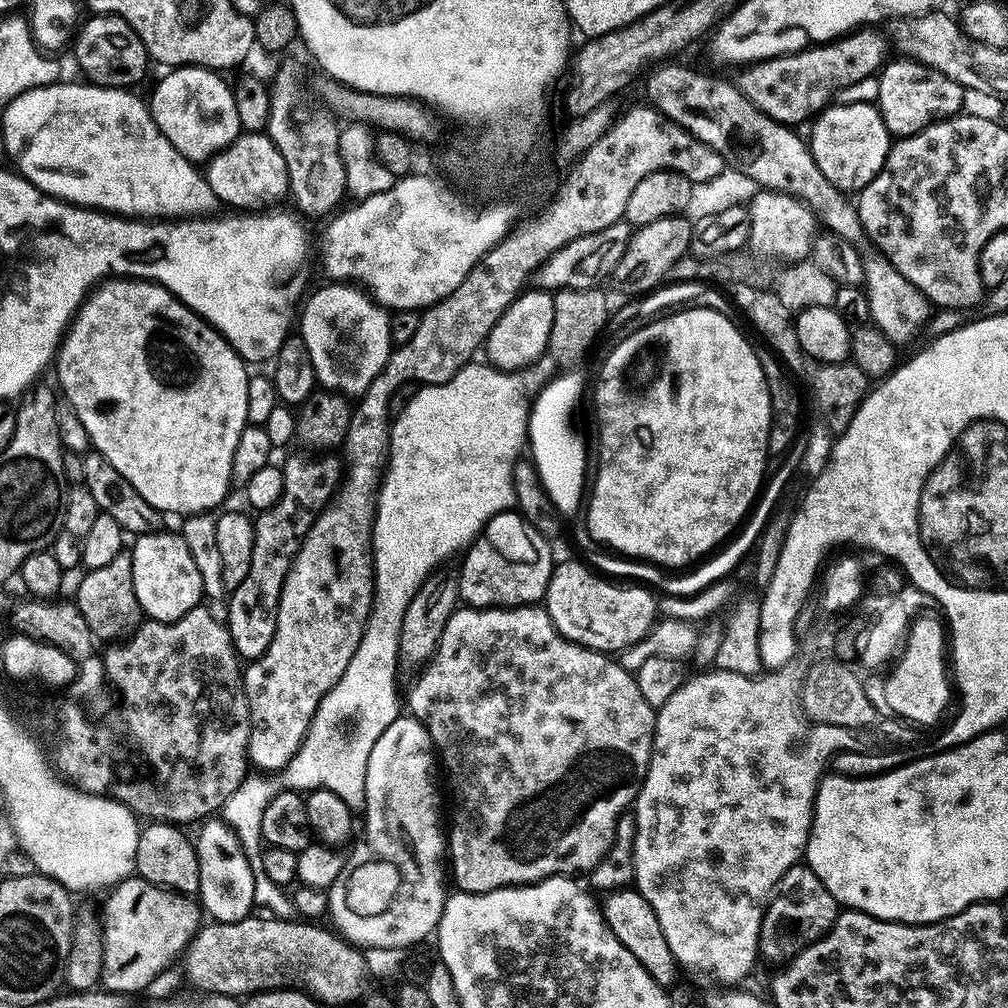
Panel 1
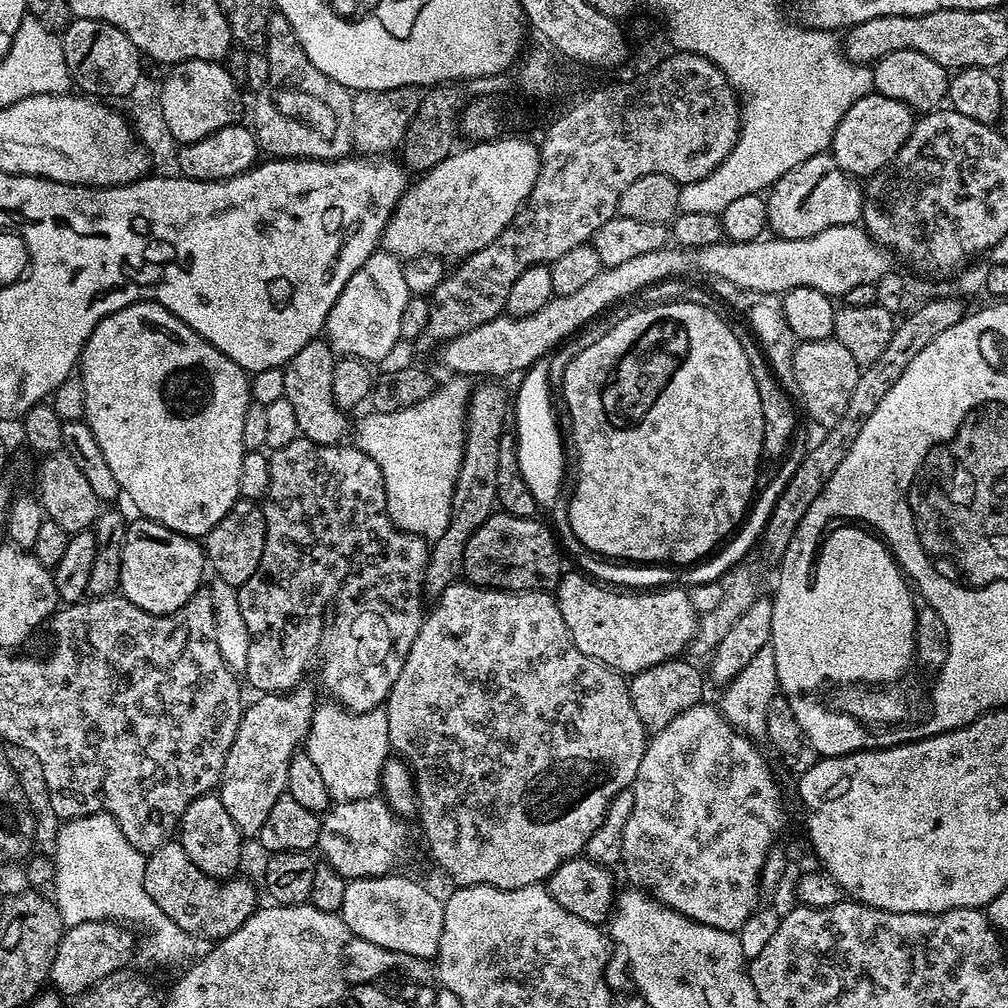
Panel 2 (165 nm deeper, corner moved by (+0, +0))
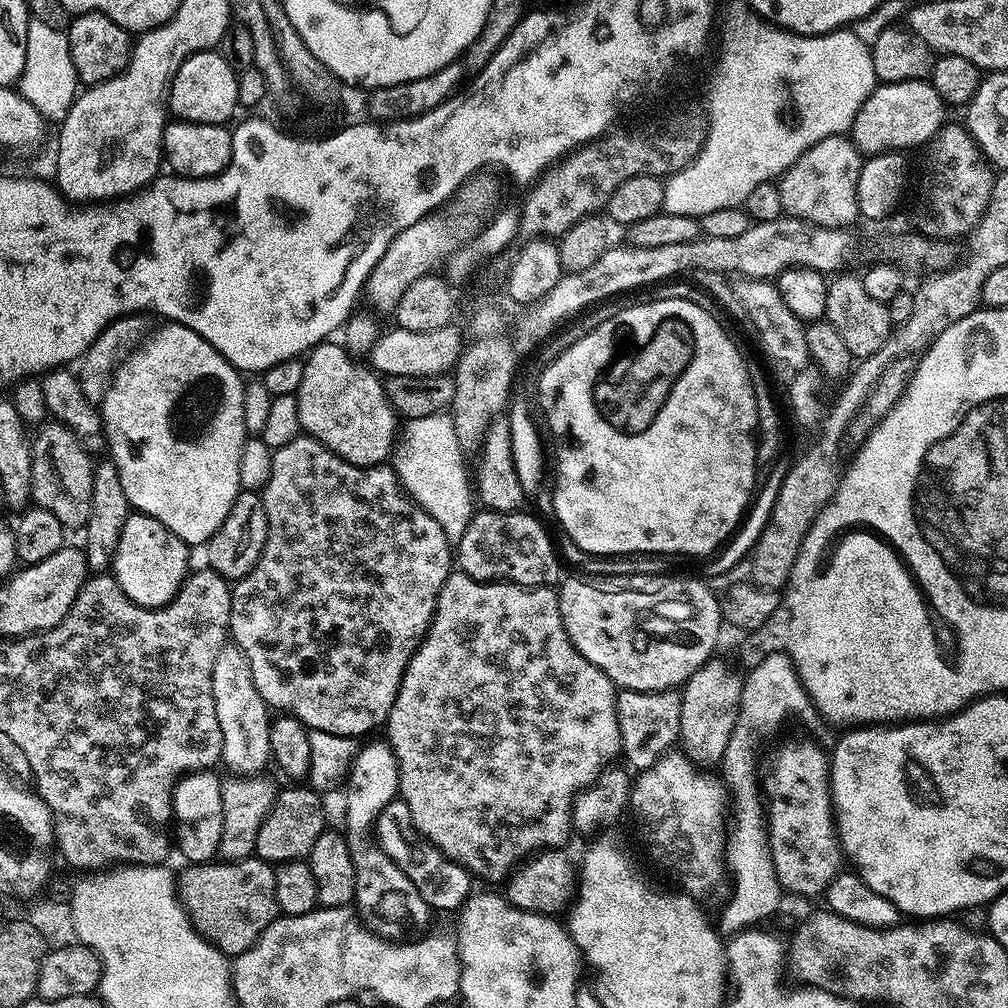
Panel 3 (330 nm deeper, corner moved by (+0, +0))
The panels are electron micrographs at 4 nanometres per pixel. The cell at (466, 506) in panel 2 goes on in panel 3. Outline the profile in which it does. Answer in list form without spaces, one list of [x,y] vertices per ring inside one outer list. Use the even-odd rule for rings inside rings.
[[[488,340],[471,351],[464,348],[455,363],[450,415],[454,422],[454,434],[458,434],[458,442],[465,450],[479,447],[489,424],[509,407],[508,395],[512,392],[512,379],[516,376],[516,352],[512,348],[515,347],[511,343]]]

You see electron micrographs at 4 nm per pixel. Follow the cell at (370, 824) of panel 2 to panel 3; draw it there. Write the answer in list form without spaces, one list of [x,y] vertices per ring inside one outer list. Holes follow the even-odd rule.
[[[392,800],[382,810],[376,822],[374,836],[381,849],[396,861],[402,873],[417,887],[418,894],[428,904],[429,909],[441,908],[444,912],[454,911],[453,913],[463,909],[472,892],[470,888],[474,880],[471,873],[461,864],[455,864],[429,840],[418,838],[416,827],[410,818],[410,810],[404,800]]]

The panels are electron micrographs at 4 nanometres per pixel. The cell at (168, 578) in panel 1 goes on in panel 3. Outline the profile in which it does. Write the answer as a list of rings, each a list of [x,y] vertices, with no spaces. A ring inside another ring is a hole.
[[[133,511],[126,518],[126,526],[122,526],[116,551],[114,575],[118,586],[140,608],[162,608],[176,597],[189,575],[188,552],[189,545],[166,530],[162,522]]]

